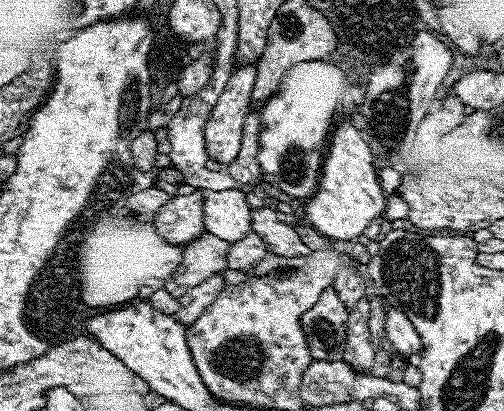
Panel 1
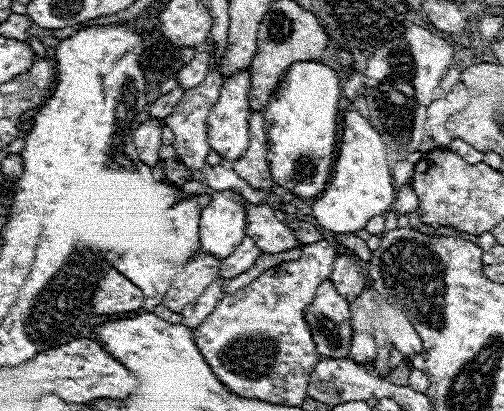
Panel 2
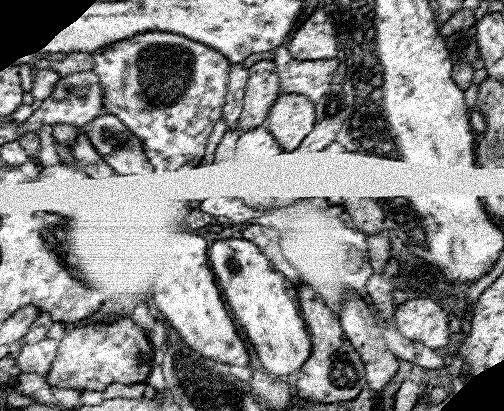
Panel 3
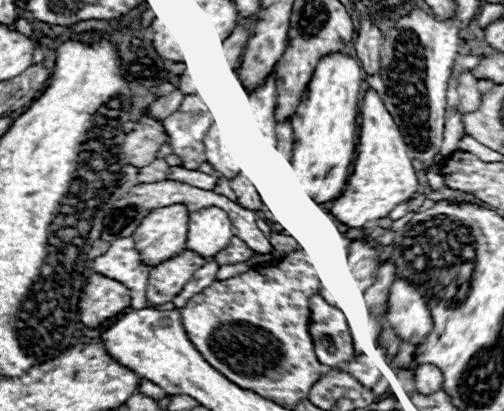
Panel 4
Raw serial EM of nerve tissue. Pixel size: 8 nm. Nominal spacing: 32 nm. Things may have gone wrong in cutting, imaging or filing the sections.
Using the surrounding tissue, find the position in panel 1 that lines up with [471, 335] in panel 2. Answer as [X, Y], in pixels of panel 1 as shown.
[467, 326]

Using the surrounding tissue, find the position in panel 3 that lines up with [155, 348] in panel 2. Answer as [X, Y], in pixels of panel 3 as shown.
[249, 22]

